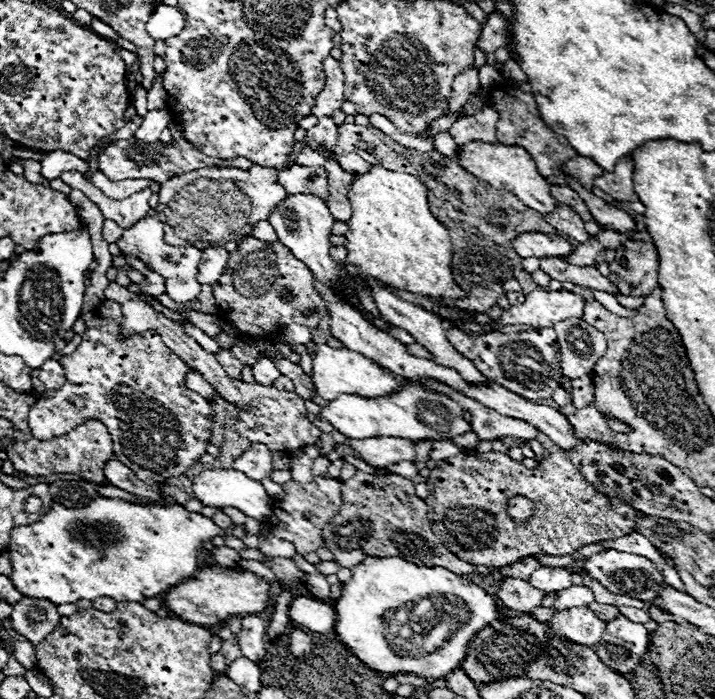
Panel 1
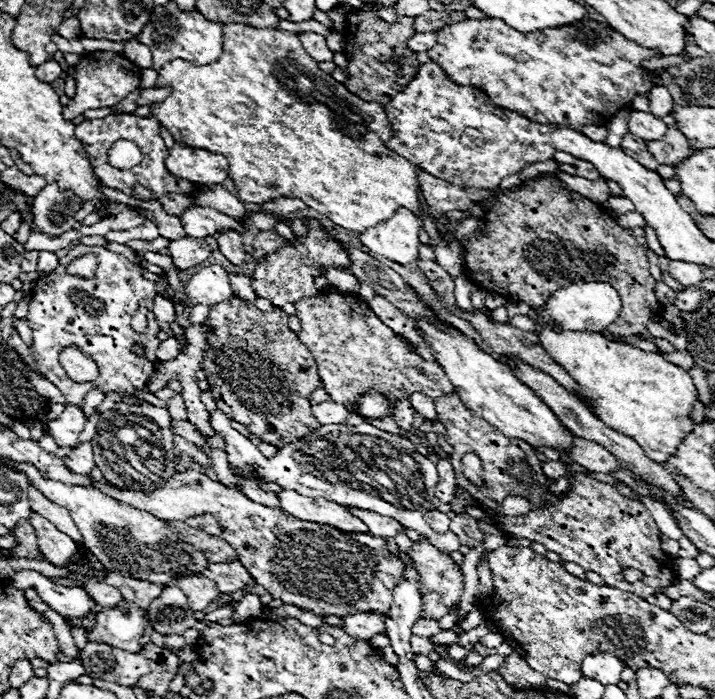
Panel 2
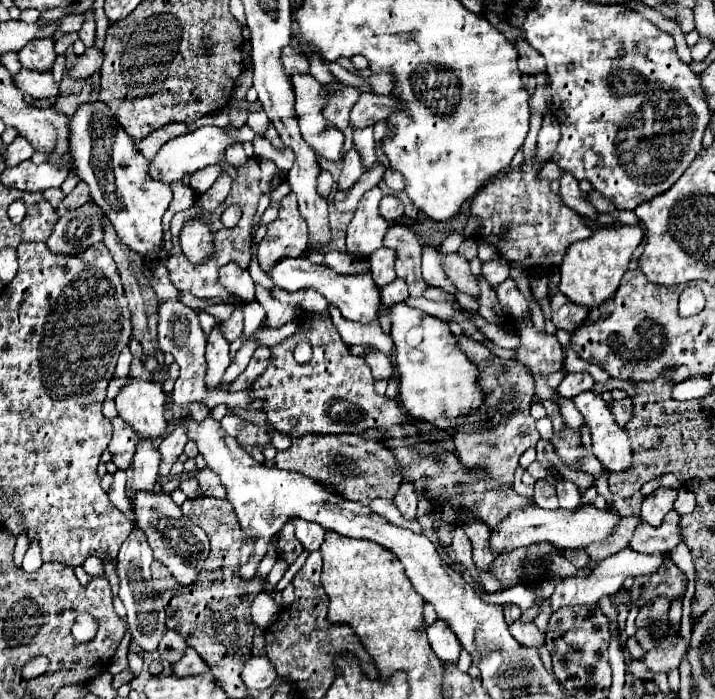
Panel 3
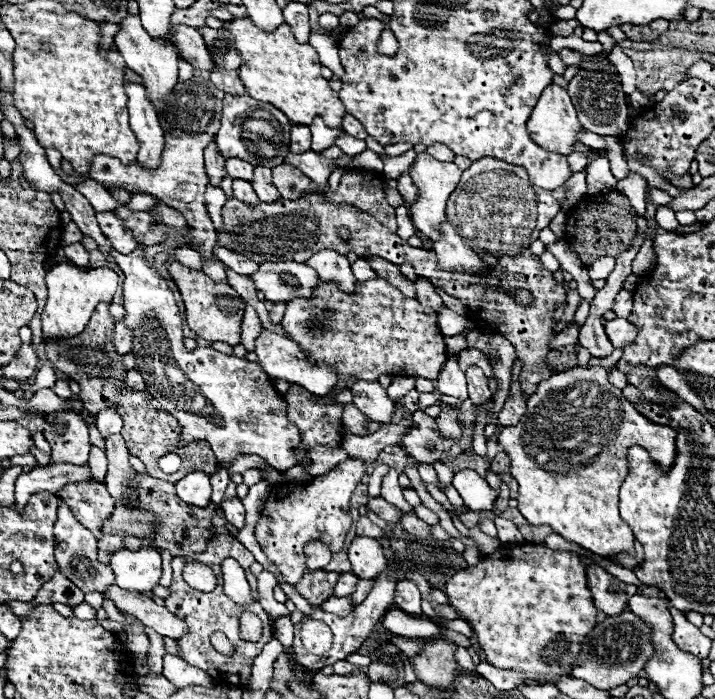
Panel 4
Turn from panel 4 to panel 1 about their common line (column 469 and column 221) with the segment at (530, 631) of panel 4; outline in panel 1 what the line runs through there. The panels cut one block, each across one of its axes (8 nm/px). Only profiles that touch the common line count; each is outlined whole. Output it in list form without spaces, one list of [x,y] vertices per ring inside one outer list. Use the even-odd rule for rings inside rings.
[[[202,566],[196,572],[196,576],[192,576],[192,580],[186,580],[184,584],[170,588],[162,598],[164,606],[180,618],[200,626],[214,626],[224,624],[230,616],[258,614],[266,608],[268,594],[270,584],[266,580],[260,580],[252,572],[234,572],[224,566]]]

